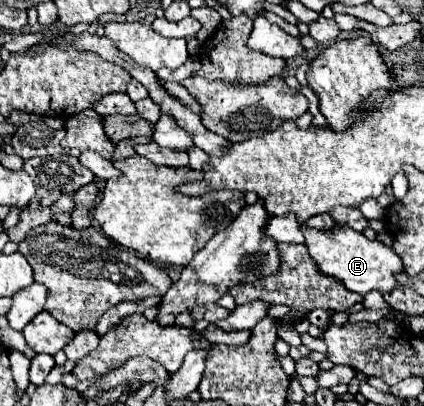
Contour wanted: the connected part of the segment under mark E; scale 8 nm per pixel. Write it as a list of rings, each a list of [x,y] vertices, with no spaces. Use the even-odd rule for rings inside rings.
[[[302,226],[302,230],[306,232],[308,252],[316,260],[320,270],[328,276],[338,278],[348,290],[364,296],[370,290],[386,294],[398,286],[396,276],[404,274],[404,264],[402,258],[390,246],[378,240],[368,240],[364,234],[344,226],[334,228],[334,232],[318,232],[308,226]]]

